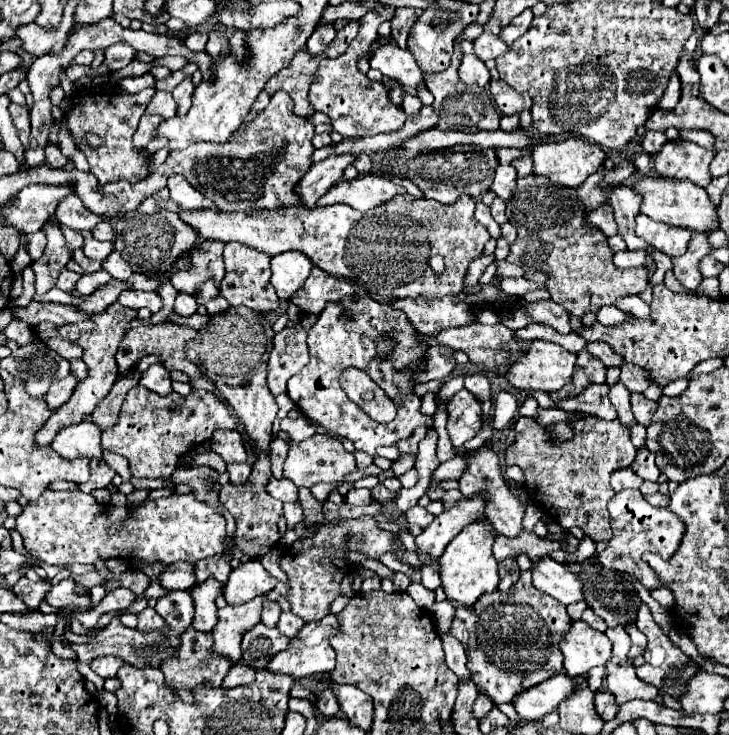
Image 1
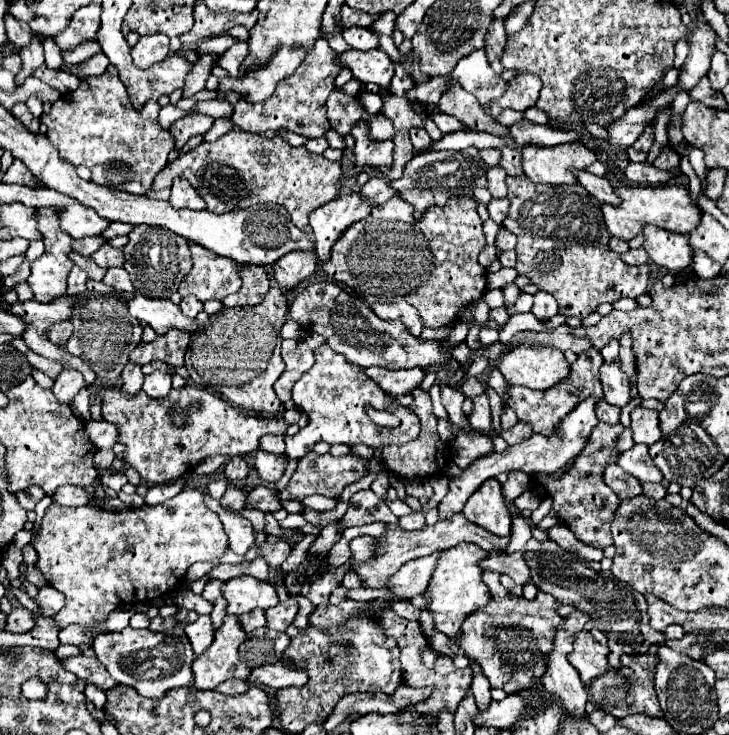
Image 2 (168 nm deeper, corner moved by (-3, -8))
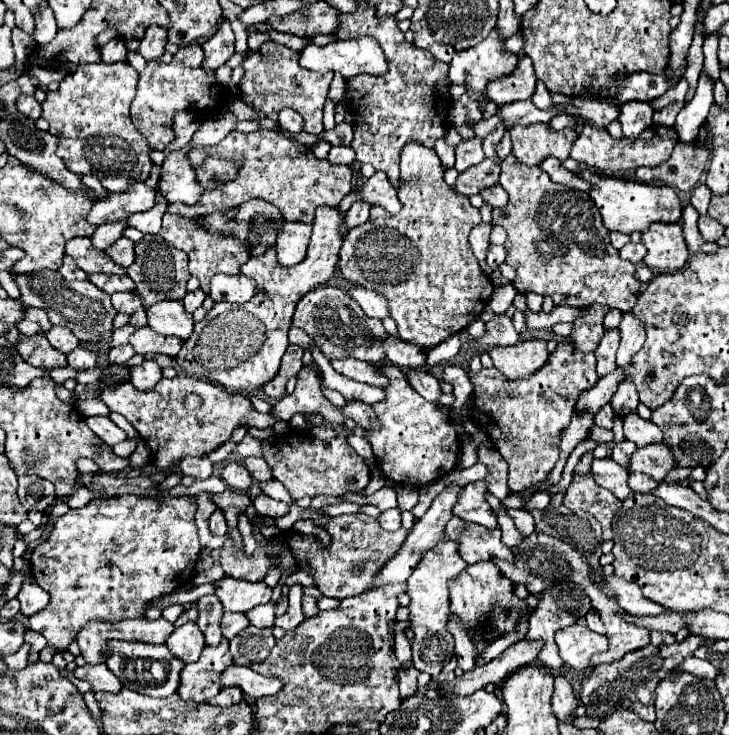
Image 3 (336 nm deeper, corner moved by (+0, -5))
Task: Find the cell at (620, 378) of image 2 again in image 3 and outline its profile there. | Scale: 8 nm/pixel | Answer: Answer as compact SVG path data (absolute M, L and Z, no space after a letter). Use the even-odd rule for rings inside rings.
M618 329L614 331L606 331L598 349L594 351L596 355L596 373L598 377L606 377L608 373L612 373L616 369L616 351L618 351L618 343L620 343L620 333Z

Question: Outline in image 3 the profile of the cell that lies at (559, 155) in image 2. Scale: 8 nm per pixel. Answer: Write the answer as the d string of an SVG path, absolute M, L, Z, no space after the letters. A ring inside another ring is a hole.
M544 123L534 125L514 125L512 135L512 155L522 165L540 165L546 157L556 157L566 161L570 157L570 147L578 139L574 129L564 129L560 133L548 131Z

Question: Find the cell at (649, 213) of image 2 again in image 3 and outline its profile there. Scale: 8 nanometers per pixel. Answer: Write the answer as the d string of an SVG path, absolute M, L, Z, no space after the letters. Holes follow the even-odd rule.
M582 171L582 173L596 187L590 191L590 197L594 199L596 207L600 209L604 227L608 231L620 231L620 233L628 233L628 235L632 231L644 233L650 227L650 223L654 223L654 221L678 223L682 217L682 201L676 195L676 191L666 185L648 185L648 183L638 183L638 181L598 177L592 171Z

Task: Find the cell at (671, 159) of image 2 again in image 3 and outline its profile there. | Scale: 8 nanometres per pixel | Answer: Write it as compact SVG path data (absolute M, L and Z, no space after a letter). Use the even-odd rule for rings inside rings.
M584 125L580 137L572 145L570 157L576 159L576 161L580 161L580 163L586 163L586 165L590 165L594 169L600 169L604 173L606 171L614 173L614 171L622 171L622 169L636 169L636 167L642 167L642 165L644 167L658 167L658 165L662 165L662 163L666 163L670 159L670 153L672 153L672 149L674 149L676 143L678 143L678 133L674 133L672 127L652 125L636 141L622 139L620 143L616 143L606 133L606 129Z

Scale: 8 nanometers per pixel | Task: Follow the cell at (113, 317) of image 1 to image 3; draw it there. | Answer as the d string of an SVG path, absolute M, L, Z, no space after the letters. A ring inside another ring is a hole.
M42 271L42 273L32 273L32 275L16 275L14 281L20 287L22 293L22 303L30 307L40 307L46 309L50 315L50 321L54 325L70 329L80 345L90 345L94 351L104 355L110 349L110 339L114 331L114 317L118 311L114 309L110 295L90 281L66 281L58 271Z

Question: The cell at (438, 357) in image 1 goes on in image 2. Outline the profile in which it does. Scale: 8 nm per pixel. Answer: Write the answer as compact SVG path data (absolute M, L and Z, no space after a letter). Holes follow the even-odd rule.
M365 368L363 370L367 378L371 378L381 390L389 394L409 394L413 388L417 388L425 376L425 370L421 368L409 368L409 370L387 370L387 368Z

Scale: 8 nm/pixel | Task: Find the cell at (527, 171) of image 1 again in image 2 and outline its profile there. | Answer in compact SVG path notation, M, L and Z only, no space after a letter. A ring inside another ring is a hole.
M499 148L501 152L501 160L499 160L499 166L509 174L509 176L519 176L523 174L523 168L521 168L521 152L517 148Z

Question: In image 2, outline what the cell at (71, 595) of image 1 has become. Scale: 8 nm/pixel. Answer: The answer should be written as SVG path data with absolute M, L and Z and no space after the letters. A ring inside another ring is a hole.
M41 586L35 596L35 604L41 608L41 616L55 616L63 608L63 594L51 586Z

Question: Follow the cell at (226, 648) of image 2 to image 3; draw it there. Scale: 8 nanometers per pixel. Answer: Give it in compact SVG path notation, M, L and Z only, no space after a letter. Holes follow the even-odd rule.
M222 639L216 647L206 645L196 663L188 663L180 675L178 695L186 701L202 703L220 693L220 675L230 667L232 655L228 651L228 641Z

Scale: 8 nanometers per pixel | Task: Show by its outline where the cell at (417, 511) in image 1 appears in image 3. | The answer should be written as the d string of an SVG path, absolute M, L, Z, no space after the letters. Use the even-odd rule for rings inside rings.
M394 507L394 509L388 509L384 511L380 517L378 517L382 529L386 531L398 531L402 527L402 519L400 519L400 509Z

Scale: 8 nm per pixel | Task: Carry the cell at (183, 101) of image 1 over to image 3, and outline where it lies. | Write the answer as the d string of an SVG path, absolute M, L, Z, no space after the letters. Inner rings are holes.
M222 21L218 31L206 43L202 43L202 49L204 49L202 67L206 69L206 73L212 73L220 65L224 65L234 53L234 31L232 31L230 23Z

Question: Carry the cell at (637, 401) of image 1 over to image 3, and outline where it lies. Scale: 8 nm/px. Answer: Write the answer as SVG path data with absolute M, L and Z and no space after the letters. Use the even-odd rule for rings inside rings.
M636 411L624 415L624 437L638 447L646 447L662 441L662 429L658 429L650 419L642 419Z

